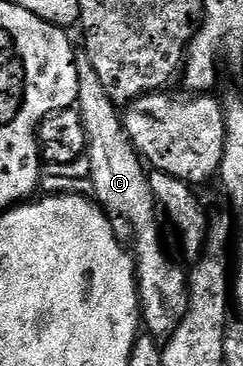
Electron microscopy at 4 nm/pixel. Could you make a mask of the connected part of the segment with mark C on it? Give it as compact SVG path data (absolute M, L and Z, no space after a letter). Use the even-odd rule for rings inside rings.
M85 53L76 58L75 64L79 86L77 110L87 130L85 163L91 166L91 187L95 190L93 198L105 213L109 225L113 225L113 233L129 248L135 260L142 326L156 337L169 336L175 332L187 312L188 272L182 271L167 256L163 231L159 228L161 208L155 202L151 176L139 158L129 133L123 128L120 108L111 100L109 93L105 93L105 85L101 85L97 69L93 69Z

